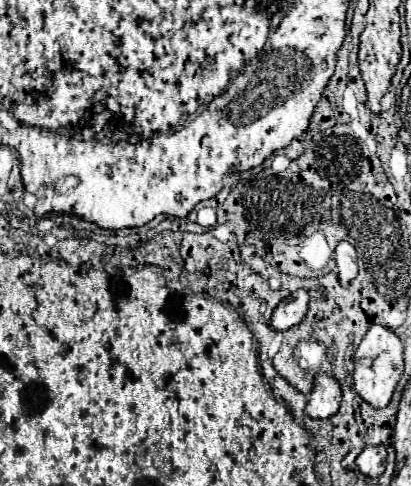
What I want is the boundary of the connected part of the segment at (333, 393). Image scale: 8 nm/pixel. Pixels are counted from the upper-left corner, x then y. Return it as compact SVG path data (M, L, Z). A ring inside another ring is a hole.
M316 373L314 387L308 395L306 413L314 419L326 419L338 411L340 401L342 401L342 391L340 391L340 385L334 379L334 375Z

